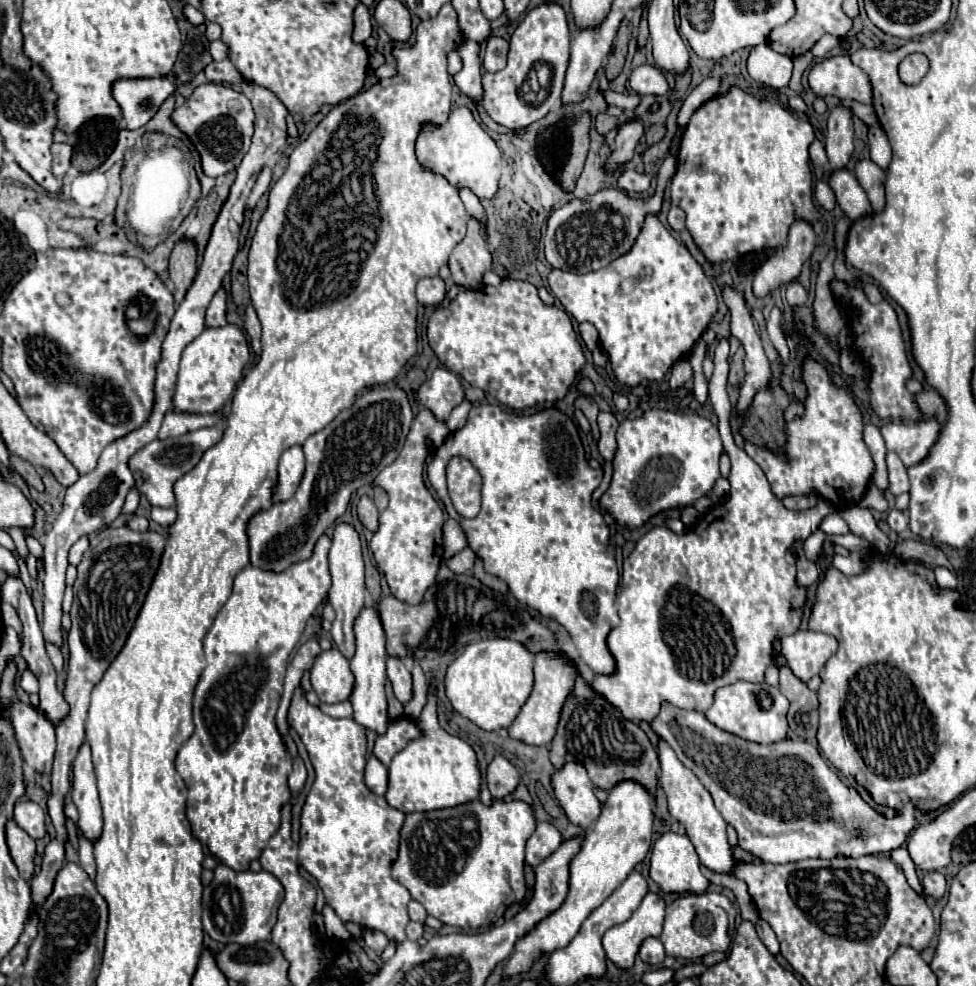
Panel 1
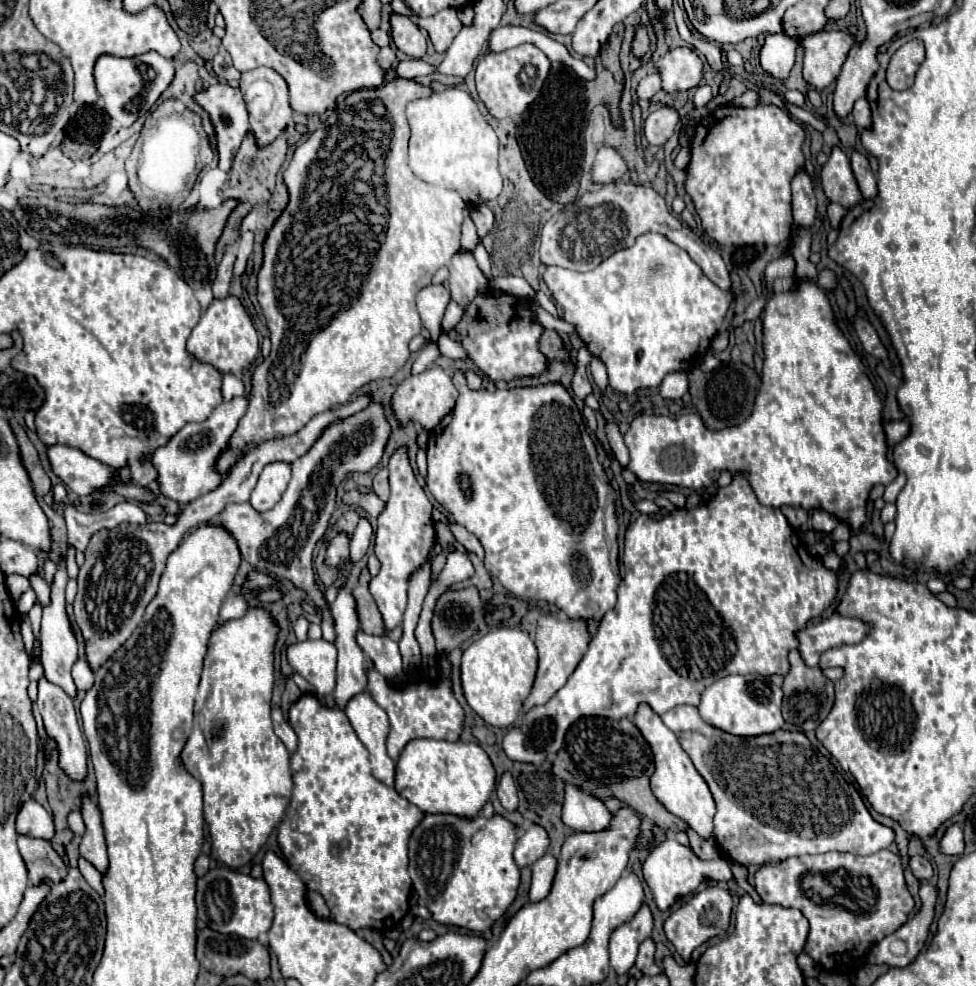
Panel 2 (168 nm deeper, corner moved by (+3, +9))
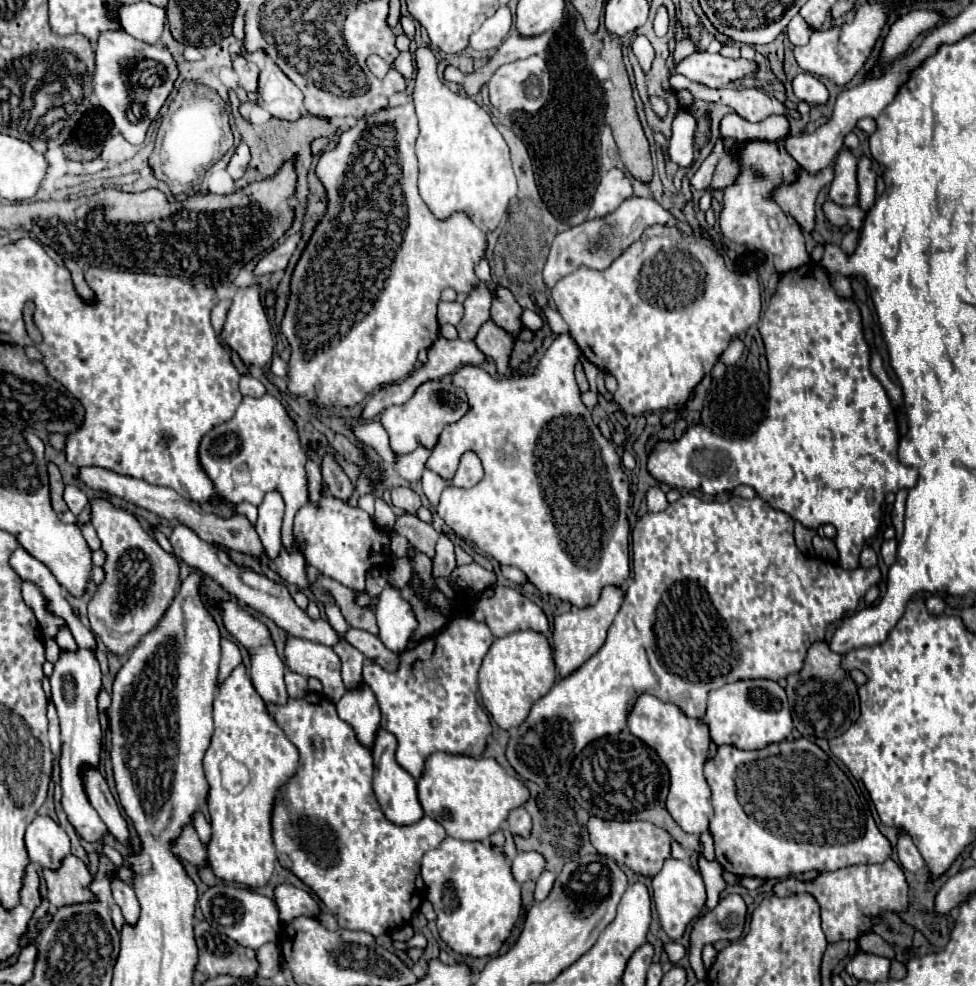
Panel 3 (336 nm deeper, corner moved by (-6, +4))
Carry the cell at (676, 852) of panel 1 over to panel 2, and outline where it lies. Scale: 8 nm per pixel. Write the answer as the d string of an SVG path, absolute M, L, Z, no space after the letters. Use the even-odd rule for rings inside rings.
M666 835L666 839L650 851L650 855L646 857L646 861L642 865L642 871L644 871L644 879L646 879L648 887L652 889L654 899L660 909L668 909L670 905L676 903L678 897L684 897L684 895L690 895L692 891L696 891L700 887L700 883L704 881L704 877L724 877L724 881L728 881L732 877L732 871L724 859L702 861L694 855L694 851L690 847L680 845L672 835Z

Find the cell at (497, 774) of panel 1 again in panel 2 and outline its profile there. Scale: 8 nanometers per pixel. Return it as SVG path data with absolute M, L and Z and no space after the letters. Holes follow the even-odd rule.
M510 771L502 773L502 777L498 779L496 795L498 795L498 799L502 801L504 809L514 811L514 809L518 807L518 789L516 789L516 785L514 785L514 779L512 779Z

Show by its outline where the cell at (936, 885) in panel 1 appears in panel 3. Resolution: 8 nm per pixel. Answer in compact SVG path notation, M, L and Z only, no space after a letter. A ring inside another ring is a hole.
M899 832L899 836L897 836L897 856L899 856L899 862L905 870L909 870L909 872L925 870L925 860L921 858L911 836L905 832Z

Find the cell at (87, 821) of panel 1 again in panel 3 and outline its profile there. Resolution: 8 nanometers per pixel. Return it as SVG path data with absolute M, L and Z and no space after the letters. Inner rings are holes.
M113 878L113 898L115 898L117 906L121 908L125 922L129 926L135 926L139 920L139 910L141 910L137 896L135 896L135 890L129 884L121 882L119 878Z

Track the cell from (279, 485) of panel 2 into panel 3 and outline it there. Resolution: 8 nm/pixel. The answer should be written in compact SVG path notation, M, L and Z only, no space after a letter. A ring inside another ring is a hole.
M269 492L259 506L259 518L255 530L269 558L277 558L281 552L281 520L283 520L283 500L279 492Z

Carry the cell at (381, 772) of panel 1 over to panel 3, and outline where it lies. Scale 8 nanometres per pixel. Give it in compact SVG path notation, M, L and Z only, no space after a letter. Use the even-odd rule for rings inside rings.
M379 730L377 740L375 740L375 748L373 748L373 758L375 758L373 790L375 790L377 802L379 802L385 818L397 826L409 826L409 824L419 822L425 814L423 814L423 808L417 798L417 780L397 764L395 748L397 748L395 736L385 730Z

